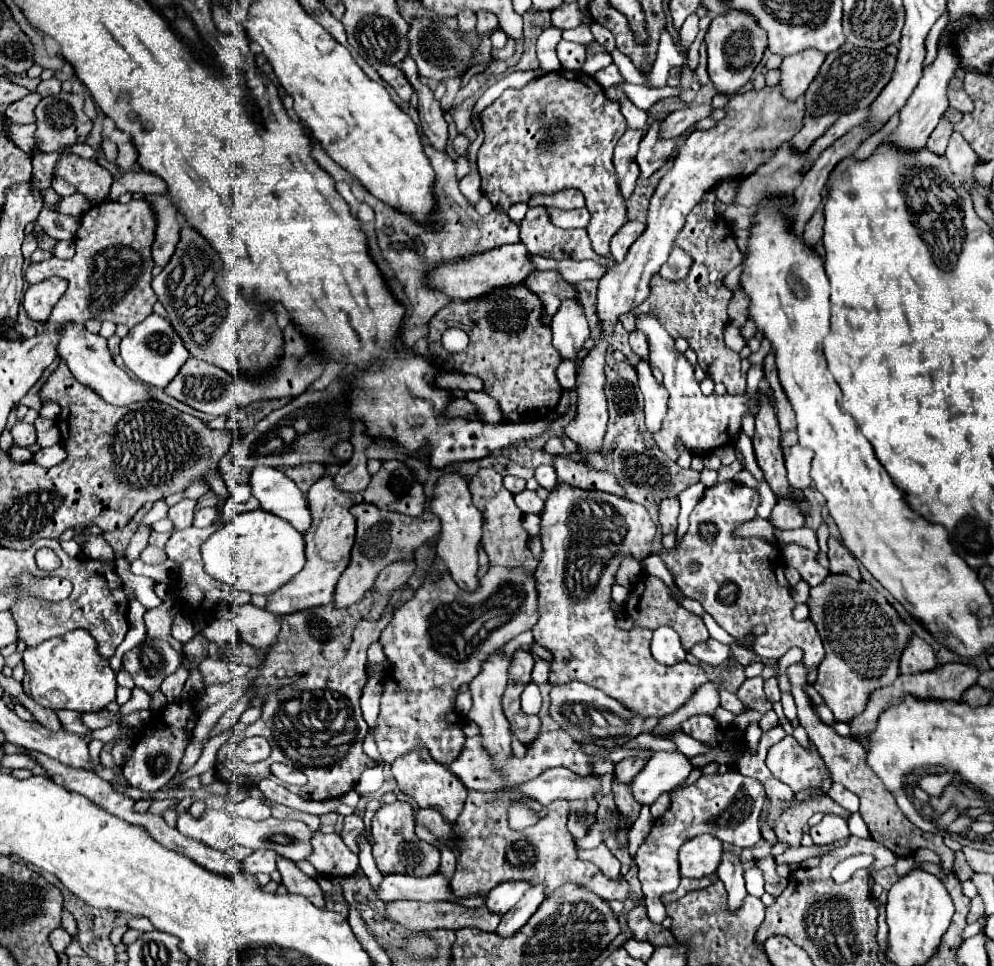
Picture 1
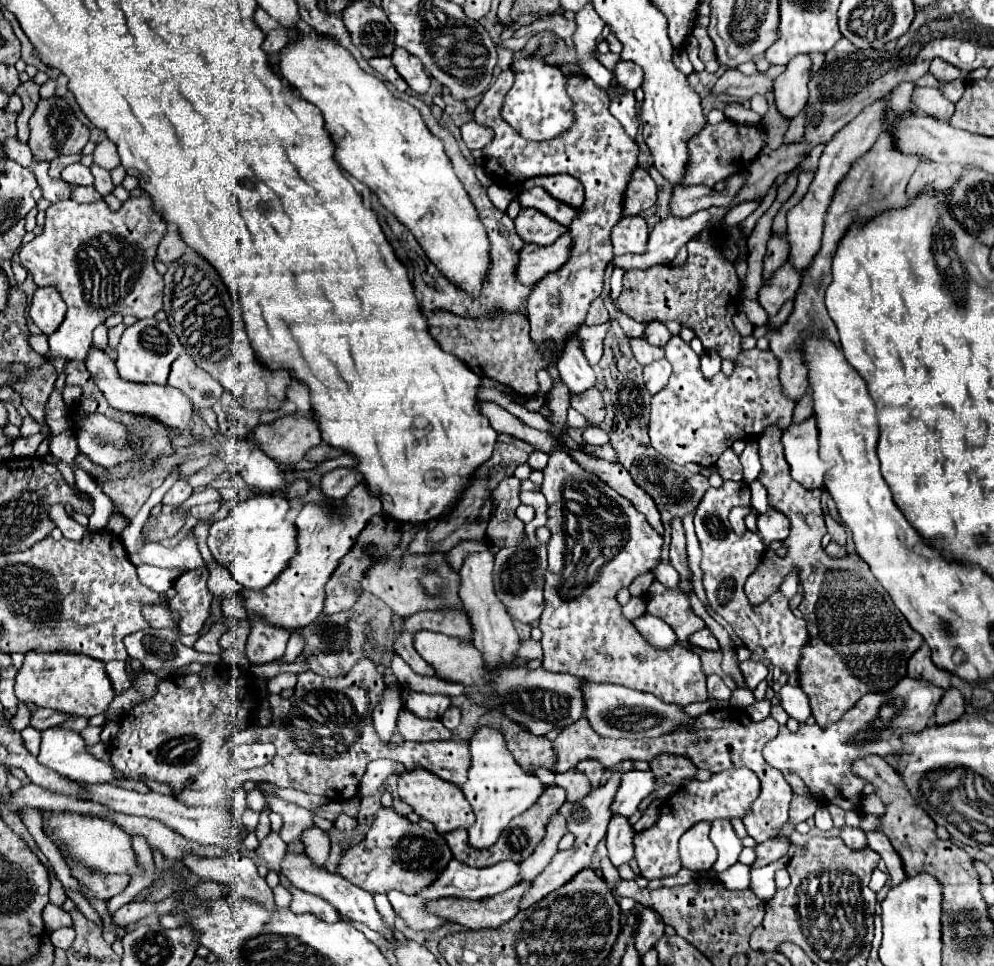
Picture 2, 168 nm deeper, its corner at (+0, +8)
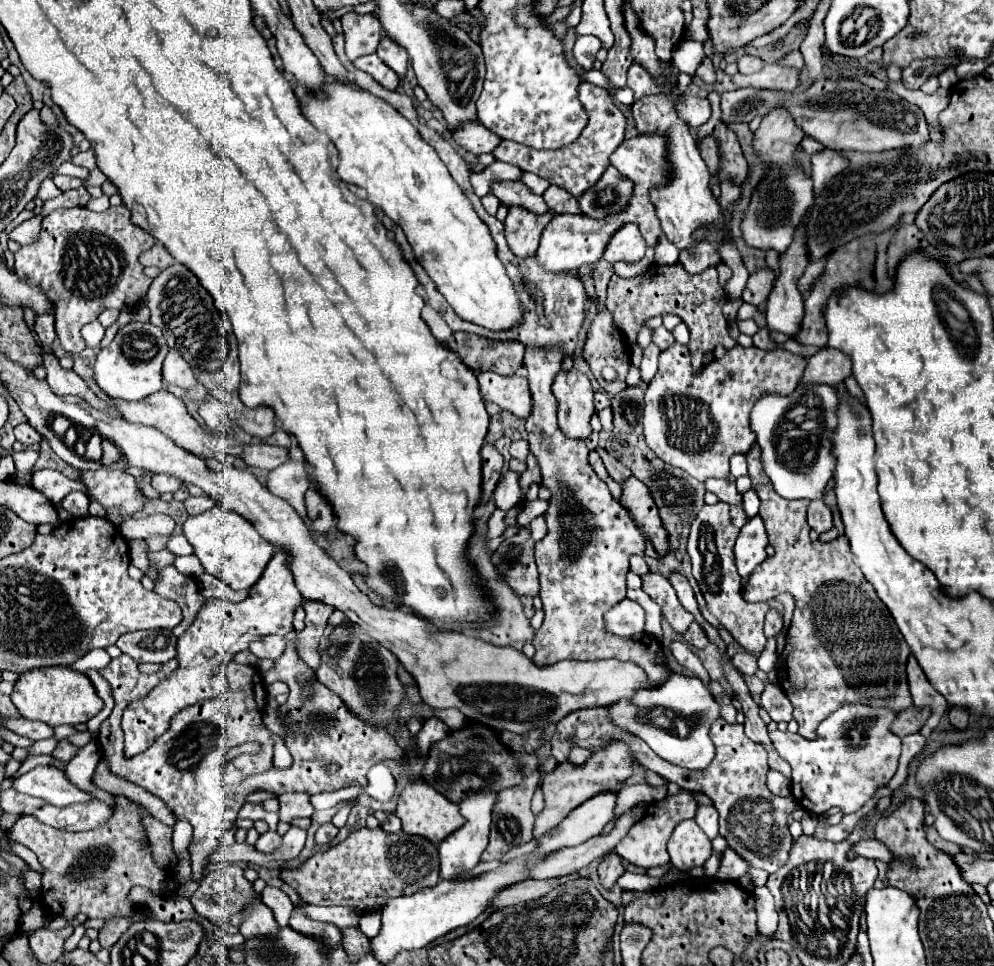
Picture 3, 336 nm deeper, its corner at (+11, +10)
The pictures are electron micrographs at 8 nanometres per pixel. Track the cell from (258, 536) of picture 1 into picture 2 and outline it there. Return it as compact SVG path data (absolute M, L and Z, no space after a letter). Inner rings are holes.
M253 496L239 502L223 520L209 528L207 546L217 564L231 570L243 590L269 586L297 554L297 528L287 520L289 502L277 496Z

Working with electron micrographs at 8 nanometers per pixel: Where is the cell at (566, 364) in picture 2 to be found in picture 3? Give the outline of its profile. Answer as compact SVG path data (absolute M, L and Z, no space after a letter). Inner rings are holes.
M576 370L558 372L552 394L558 400L558 424L568 438L586 440L592 434L590 418L594 410L594 390L590 380Z

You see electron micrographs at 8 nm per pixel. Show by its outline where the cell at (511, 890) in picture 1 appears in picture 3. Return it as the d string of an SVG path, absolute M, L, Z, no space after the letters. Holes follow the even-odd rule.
M612 740L606 748L592 752L592 756L584 764L572 764L572 762L558 764L558 768L554 768L552 774L546 774L542 780L546 808L536 816L534 838L548 832L548 828L554 828L556 824L560 824L574 808L578 808L582 802L590 800L590 798L594 798L596 794L618 792L620 784L624 784L634 774L632 764L634 764L634 756L632 756L630 748L620 740Z

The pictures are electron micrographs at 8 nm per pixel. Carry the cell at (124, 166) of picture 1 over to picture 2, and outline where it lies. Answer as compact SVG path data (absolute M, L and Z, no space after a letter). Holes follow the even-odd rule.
M105 138L97 144L97 148L93 152L93 158L95 158L95 164L99 164L105 170L113 170L121 164L119 154L117 154L117 146L109 138Z

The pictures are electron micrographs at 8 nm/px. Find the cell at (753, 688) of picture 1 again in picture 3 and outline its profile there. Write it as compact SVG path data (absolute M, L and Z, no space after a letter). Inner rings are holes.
M740 652L740 654L734 654L732 656L732 664L736 670L740 670L742 674L754 674L758 670L756 666L756 656L750 654L750 652Z

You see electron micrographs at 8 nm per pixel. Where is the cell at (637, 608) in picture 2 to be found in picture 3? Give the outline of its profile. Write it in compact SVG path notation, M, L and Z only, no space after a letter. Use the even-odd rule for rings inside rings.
M628 590L628 598L634 602L640 602L640 605L646 612L645 632L661 642L663 631L661 627L662 609L649 596L646 596L642 590Z

